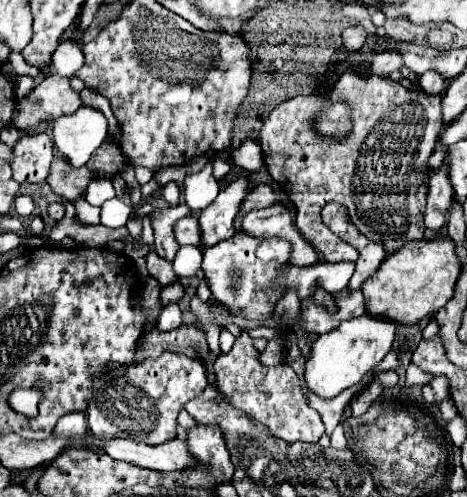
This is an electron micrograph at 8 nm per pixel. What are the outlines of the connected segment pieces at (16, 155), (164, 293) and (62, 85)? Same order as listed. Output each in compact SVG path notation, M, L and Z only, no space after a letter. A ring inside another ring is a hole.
M21 135L11 149L13 179L19 183L41 183L49 175L53 159L53 141L49 135Z
M175 281L171 285L165 285L161 289L161 301L163 301L163 305L173 303L173 301L179 301L181 297L183 297L183 285L179 281Z
M49 75L27 97L17 101L11 123L19 131L25 131L39 125L41 121L73 113L79 105L79 93L71 89L69 79Z

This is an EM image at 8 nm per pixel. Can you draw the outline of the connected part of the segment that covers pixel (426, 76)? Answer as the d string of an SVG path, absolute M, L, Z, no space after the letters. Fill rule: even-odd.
M427 71L419 77L419 85L423 87L425 93L431 93L431 95L441 95L441 91L445 89L445 79L439 77L437 71Z

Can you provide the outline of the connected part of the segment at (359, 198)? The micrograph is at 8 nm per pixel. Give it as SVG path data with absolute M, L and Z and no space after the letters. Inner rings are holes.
M343 73L337 79L329 97L323 99L317 95L293 97L277 105L277 109L271 111L259 133L259 145L263 149L265 165L271 177L287 191L289 199L297 207L297 215L295 215L297 229L301 231L303 237L307 237L313 249L321 253L321 257L326 262L356 262L358 259L356 250L346 250L344 244L338 244L338 237L321 223L319 213L323 205L329 201L339 201L347 205L355 227L369 239L381 241L387 253L393 253L395 249L403 247L407 241L425 237L425 227L423 227L423 211L427 197L427 191L423 187L423 177L427 171L425 163L443 129L443 117L441 111L397 111L395 93L397 93L395 81L387 77L379 77L379 75L359 77L357 73ZM337 101L345 103L351 109L351 123L353 123L351 133L345 135L341 141L335 137L325 137L315 129L315 115Z

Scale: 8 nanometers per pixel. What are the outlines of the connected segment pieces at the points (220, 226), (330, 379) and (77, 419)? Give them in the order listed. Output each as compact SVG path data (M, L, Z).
M239 177L219 191L217 199L205 207L199 215L199 225L203 229L203 249L219 241L231 239L235 235L233 219L241 209L243 199L249 193L249 179Z
M363 313L363 317L355 317L349 321L343 321L337 329L331 333L323 333L313 343L311 359L305 367L305 383L311 391L317 395L329 399L341 393L343 389L355 385L363 379L367 371L377 367L383 357L389 353L395 341L397 333L397 321L391 321L387 317L377 317L371 313Z
M67 413L63 415L57 425L55 425L55 435L63 435L63 437L81 437L83 433L87 433L87 419L85 419L85 413Z

